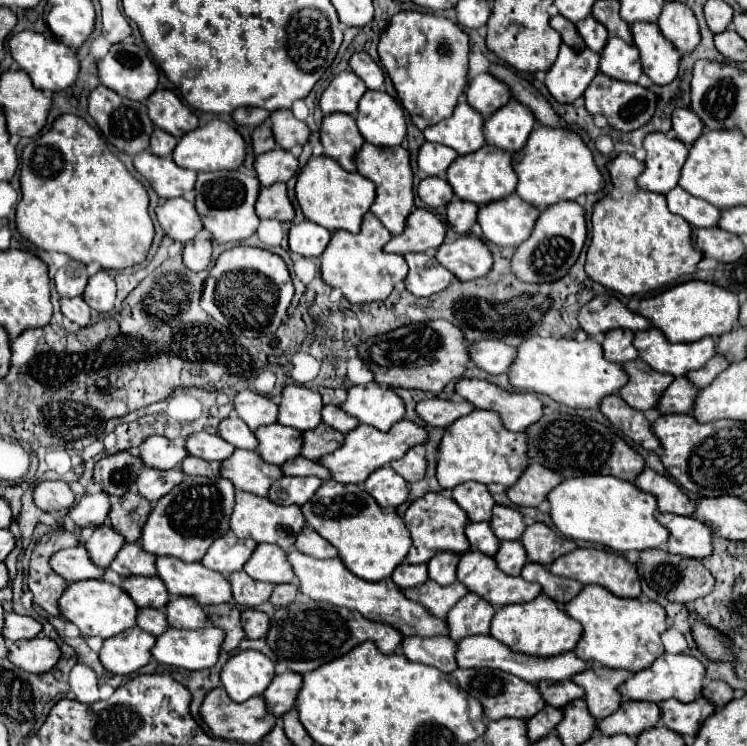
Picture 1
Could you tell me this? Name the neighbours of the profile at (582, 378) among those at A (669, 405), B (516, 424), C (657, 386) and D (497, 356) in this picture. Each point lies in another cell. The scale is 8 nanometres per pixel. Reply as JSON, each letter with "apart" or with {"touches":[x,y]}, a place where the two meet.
{"A":"apart","B":{"touches":[527,391]},"C":{"touches":[627,380]},"D":{"touches":[513,360]}}

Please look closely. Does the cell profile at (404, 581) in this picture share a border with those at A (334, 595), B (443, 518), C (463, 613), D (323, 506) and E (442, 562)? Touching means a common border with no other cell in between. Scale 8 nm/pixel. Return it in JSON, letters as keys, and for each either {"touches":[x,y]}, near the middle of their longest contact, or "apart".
{"A":{"touches":[397,584]},"B":{"touches":[414,563]},"C":"apart","D":{"touches":[395,568]},"E":{"touches":[427,570]}}

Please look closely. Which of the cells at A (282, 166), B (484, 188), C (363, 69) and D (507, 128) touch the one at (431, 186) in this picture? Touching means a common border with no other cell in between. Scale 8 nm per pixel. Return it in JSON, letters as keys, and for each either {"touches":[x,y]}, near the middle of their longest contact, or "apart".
{"A":"apart","B":{"touches":[449,186]},"C":"apart","D":"apart"}

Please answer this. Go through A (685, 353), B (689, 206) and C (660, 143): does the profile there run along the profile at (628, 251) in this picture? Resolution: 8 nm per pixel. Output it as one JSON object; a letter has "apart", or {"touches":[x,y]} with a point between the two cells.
{"A":"apart","B":{"touches":[676,213]},"C":{"touches":[644,189]}}

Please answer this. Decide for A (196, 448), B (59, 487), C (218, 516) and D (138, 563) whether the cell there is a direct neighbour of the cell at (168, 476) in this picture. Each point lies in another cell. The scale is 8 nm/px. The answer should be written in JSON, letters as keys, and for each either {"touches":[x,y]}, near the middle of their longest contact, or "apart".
{"A":"apart","B":"apart","C":{"touches":[170,489]},"D":"apart"}

